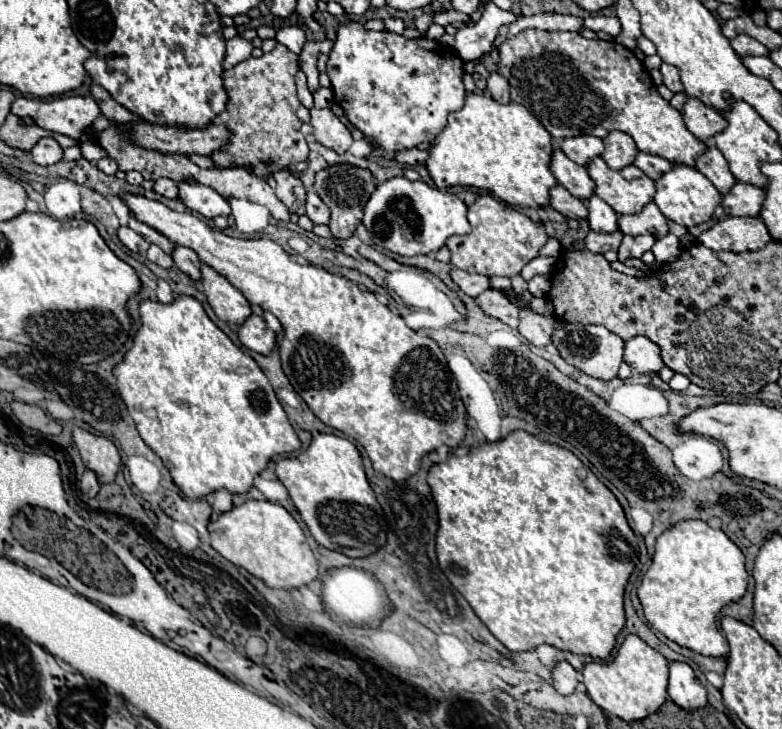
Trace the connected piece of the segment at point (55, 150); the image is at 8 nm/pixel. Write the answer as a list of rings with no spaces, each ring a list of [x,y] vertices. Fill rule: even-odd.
[[[54,138],[38,140],[36,146],[30,150],[30,154],[32,154],[32,160],[36,164],[40,164],[40,166],[50,166],[50,164],[56,164],[56,162],[60,162],[64,158],[62,148]]]

